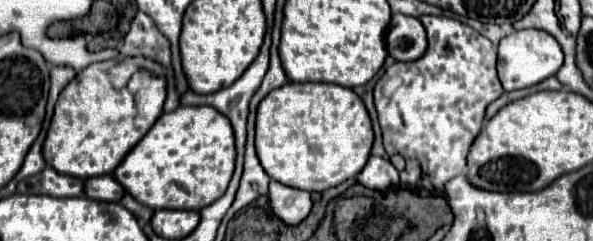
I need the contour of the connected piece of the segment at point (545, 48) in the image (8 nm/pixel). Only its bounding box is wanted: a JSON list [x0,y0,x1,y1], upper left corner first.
[497,30,563,90]

